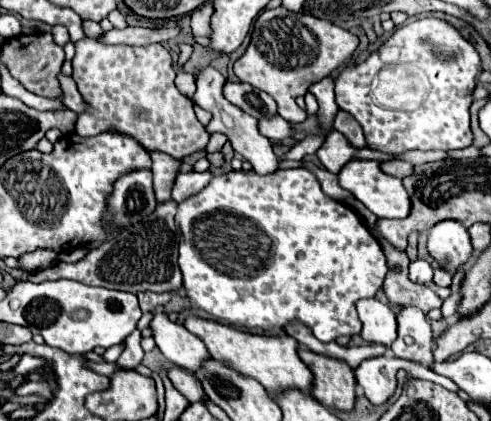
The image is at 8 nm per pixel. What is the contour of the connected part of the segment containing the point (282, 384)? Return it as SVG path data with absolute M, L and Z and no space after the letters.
M187 316L185 328L203 340L203 344L207 346L207 350L213 358L231 362L231 368L235 368L237 372L241 372L245 376L255 378L257 382L261 382L261 386L269 394L275 394L275 392L287 390L287 388L297 388L301 392L309 392L309 386L311 386L311 380L313 380L311 370L297 356L295 338L289 338L289 336L259 336L259 334L237 330L237 328L231 328L231 326L213 322L213 320L205 320L205 318L199 318L199 316Z

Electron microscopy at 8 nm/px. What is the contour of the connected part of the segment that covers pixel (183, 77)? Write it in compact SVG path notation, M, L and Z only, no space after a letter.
M183 70L177 72L175 84L177 84L177 88L179 88L181 94L185 94L187 98L193 98L193 94L195 94L195 78L191 74L187 74Z

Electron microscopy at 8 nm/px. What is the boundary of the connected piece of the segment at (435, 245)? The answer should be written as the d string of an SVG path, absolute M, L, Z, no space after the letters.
M443 220L429 230L427 248L433 260L449 274L455 274L473 256L467 228L453 220Z

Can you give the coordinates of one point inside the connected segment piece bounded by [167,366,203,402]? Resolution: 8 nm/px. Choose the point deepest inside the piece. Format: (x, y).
(185, 382)

